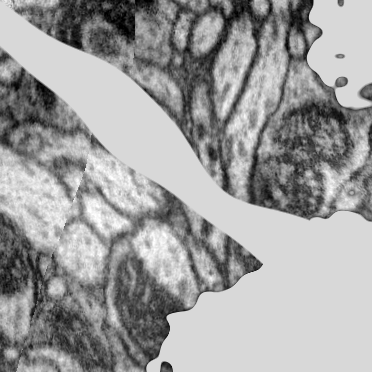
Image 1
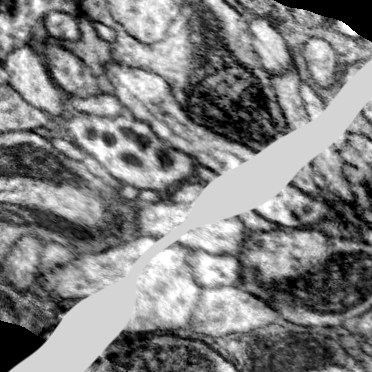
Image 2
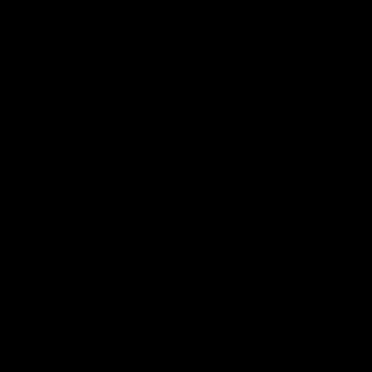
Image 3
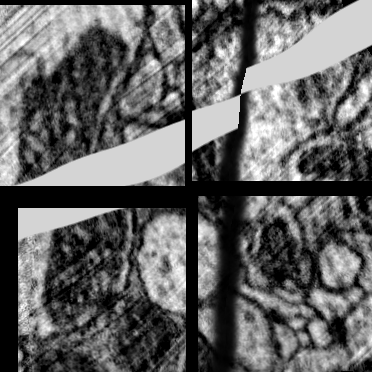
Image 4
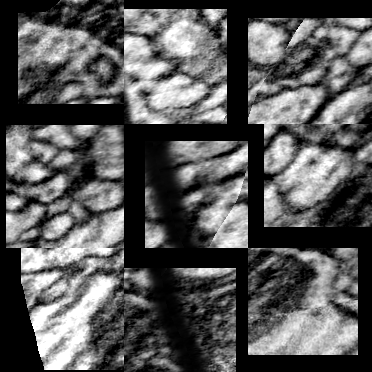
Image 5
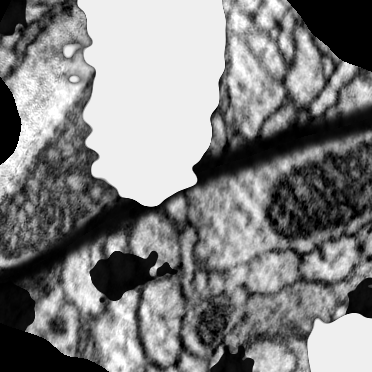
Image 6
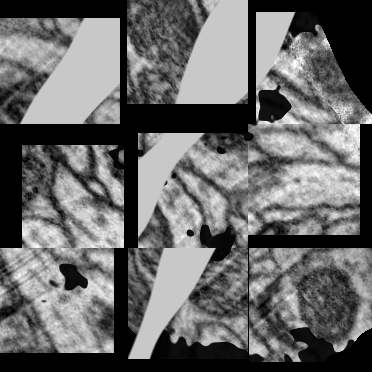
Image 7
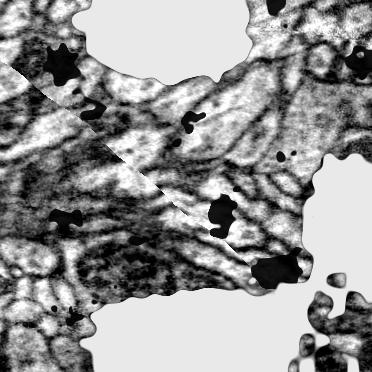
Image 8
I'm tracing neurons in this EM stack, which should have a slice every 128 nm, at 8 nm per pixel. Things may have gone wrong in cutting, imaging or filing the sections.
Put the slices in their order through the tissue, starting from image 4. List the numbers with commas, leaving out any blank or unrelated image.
4, 6, 5, 2, 1, 8, 7

